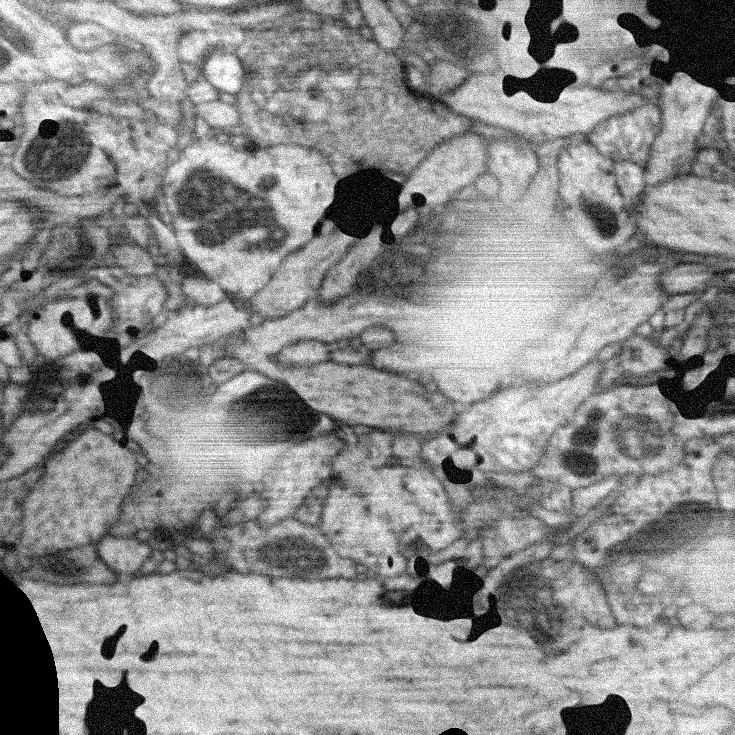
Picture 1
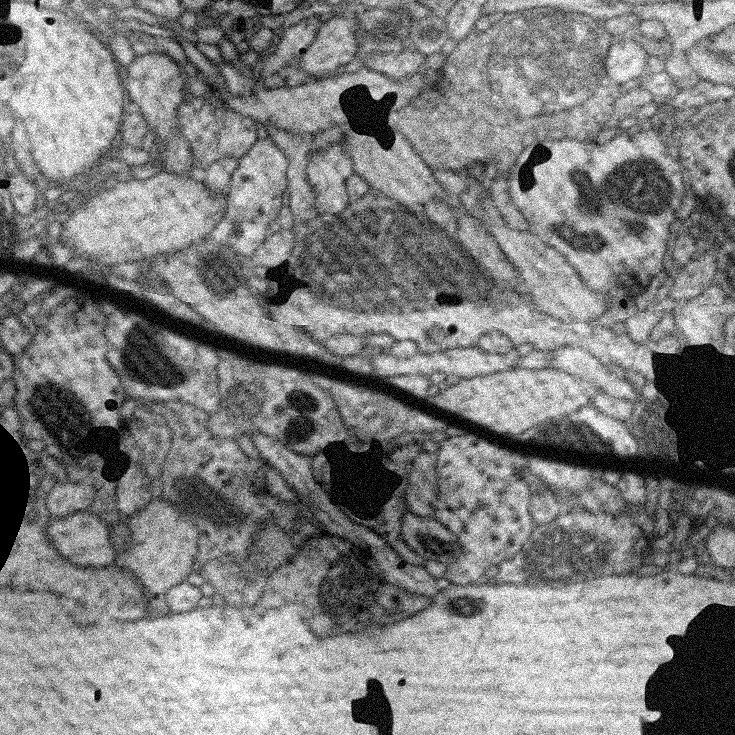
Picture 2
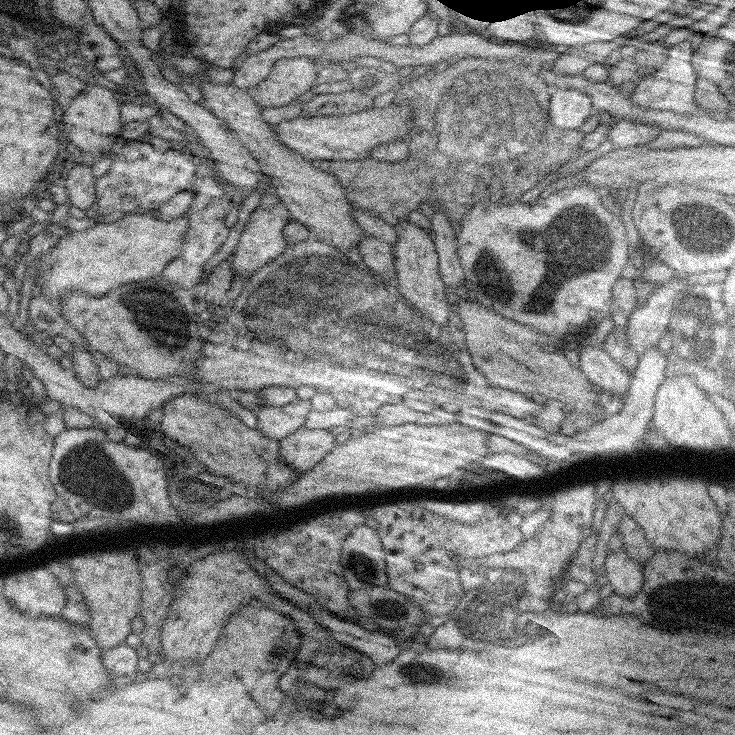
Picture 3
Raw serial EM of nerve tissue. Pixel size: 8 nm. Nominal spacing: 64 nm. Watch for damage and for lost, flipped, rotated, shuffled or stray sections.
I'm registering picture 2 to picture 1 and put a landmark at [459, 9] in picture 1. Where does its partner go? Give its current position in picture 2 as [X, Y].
[387, 4]

